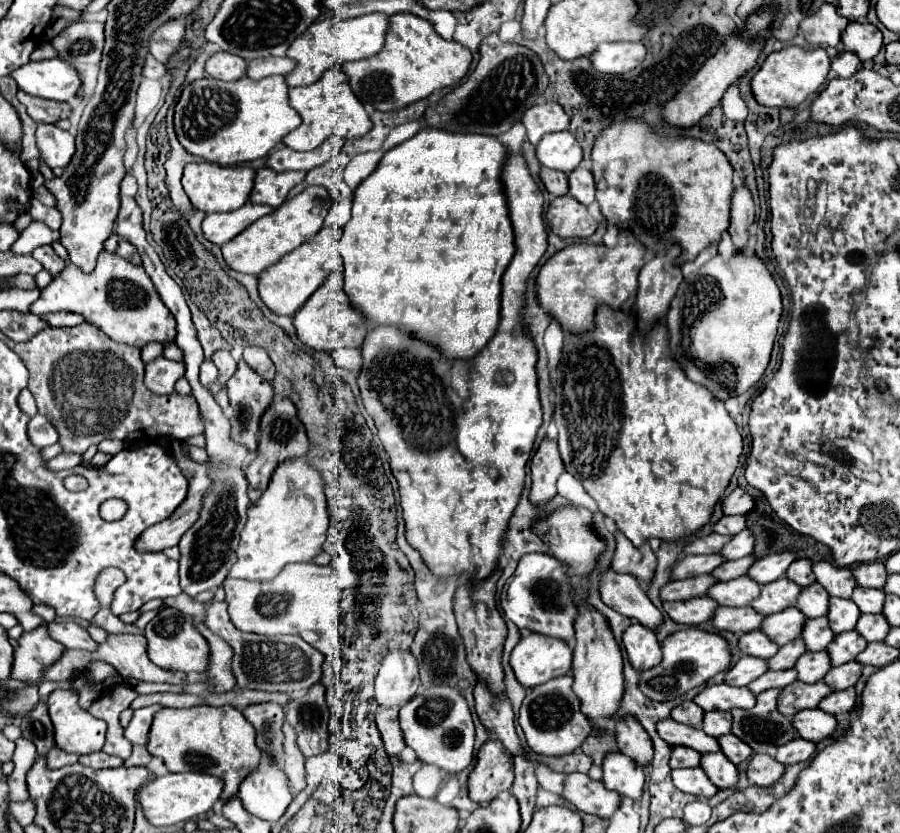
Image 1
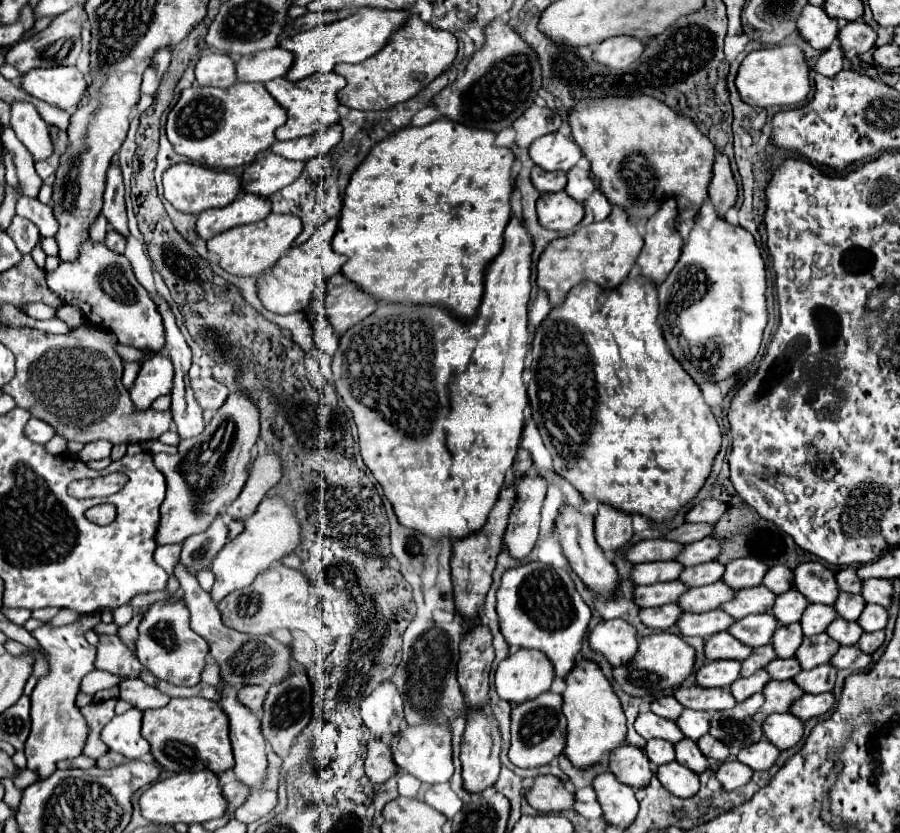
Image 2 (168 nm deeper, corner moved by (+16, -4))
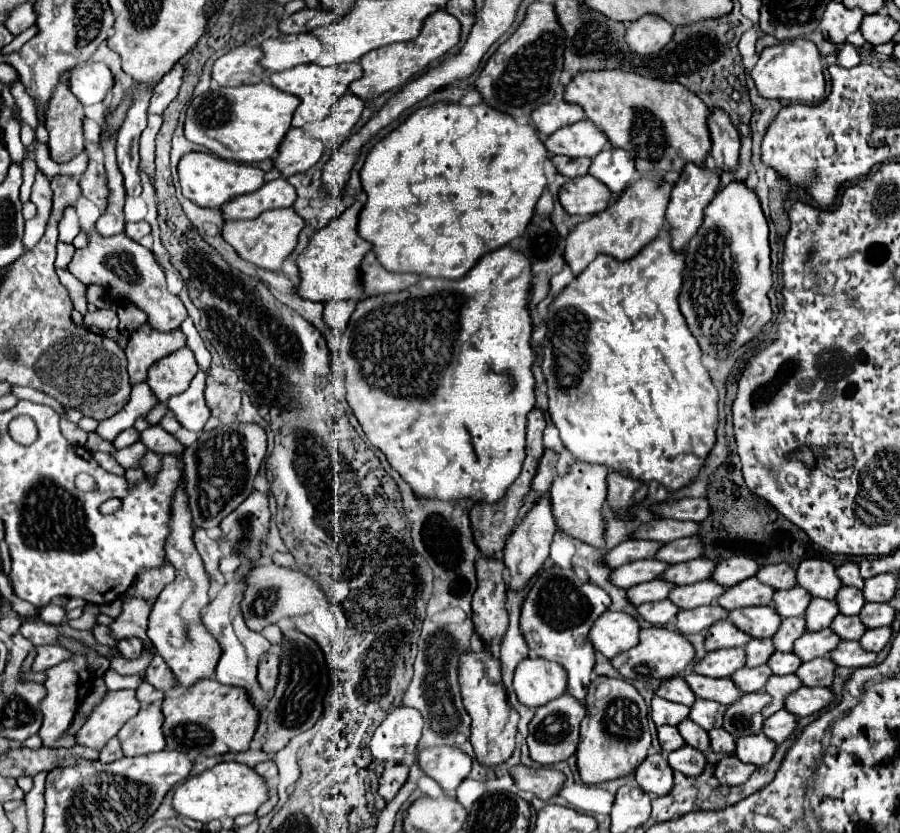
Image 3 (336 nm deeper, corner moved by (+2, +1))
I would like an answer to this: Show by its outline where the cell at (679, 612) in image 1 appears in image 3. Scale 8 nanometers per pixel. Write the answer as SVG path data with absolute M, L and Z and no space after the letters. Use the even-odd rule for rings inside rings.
M662 600L662 602L648 602L638 606L638 614L654 624L654 626L664 626L668 620L672 620L678 614L678 606L674 606L670 600Z

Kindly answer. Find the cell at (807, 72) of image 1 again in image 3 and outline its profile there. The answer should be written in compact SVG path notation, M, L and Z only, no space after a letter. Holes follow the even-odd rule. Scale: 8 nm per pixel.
M806 38L784 40L776 46L764 48L750 74L756 82L758 92L764 98L794 100L794 102L804 102L804 104L816 104L824 98L824 74L822 74L820 54L818 54L816 44Z

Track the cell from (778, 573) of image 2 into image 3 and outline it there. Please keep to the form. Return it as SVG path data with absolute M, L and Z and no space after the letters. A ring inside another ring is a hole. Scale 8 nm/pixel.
M776 564L776 566L764 566L758 570L756 578L762 584L768 584L772 588L792 588L796 584L796 570L788 564Z

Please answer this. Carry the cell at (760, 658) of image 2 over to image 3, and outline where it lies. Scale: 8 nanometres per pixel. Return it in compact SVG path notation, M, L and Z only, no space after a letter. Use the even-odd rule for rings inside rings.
M752 638L746 646L746 666L748 668L756 668L768 662L768 658L774 654L774 646L770 638Z

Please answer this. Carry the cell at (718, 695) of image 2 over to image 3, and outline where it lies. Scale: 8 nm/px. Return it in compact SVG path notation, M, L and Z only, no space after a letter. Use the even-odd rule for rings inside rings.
M692 672L692 674L686 674L684 680L688 682L688 686L696 694L696 698L714 700L724 706L736 702L742 694L730 678L710 678L710 676L698 676Z

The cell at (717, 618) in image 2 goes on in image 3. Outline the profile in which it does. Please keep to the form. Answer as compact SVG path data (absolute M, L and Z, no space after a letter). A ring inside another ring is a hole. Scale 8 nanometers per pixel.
M718 604L698 606L692 610L680 610L676 614L676 628L682 634L704 634L714 622L728 618L728 612Z

